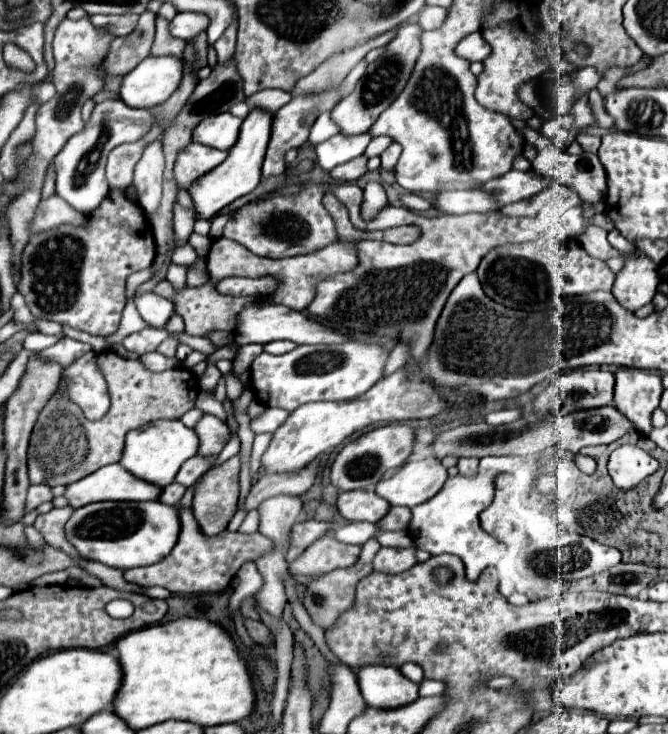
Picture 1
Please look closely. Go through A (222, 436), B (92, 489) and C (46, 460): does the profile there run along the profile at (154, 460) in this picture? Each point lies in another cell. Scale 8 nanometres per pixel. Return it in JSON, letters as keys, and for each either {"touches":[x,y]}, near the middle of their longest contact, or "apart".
{"A":{"touches":[198,439]},"B":{"touches":[137,476]},"C":{"touches":[142,426]}}

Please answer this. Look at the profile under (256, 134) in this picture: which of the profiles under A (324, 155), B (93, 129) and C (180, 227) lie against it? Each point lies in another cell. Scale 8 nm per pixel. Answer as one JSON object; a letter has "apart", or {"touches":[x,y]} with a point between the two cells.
{"A":"apart","B":"apart","C":{"touches":[193,204]}}

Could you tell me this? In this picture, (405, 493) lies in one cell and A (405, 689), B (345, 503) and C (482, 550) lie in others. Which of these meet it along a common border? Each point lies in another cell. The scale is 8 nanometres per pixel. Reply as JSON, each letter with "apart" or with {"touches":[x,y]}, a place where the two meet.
{"A":"apart","B":{"touches":[382,497]},"C":{"touches":[433,495]}}

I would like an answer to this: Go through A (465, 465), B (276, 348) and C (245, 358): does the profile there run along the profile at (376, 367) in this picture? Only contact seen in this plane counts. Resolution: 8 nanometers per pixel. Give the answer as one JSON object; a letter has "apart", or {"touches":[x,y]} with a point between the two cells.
{"A":"apart","B":{"touches":[279,354]},"C":{"touches":[254,358]}}

